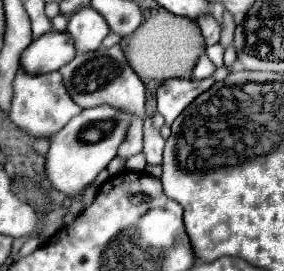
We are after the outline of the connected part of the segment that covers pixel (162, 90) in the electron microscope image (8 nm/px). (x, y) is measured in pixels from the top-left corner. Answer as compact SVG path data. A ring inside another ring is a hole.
M173 78L165 80L157 90L157 110L165 118L165 124L171 126L173 120L207 88L213 86L213 78L205 80L183 80Z

